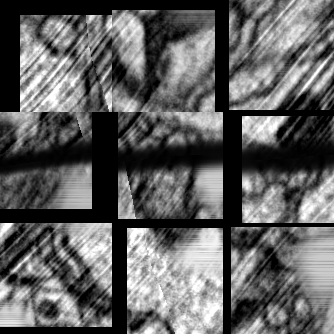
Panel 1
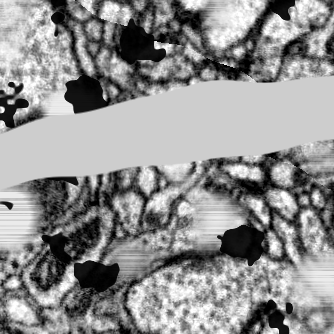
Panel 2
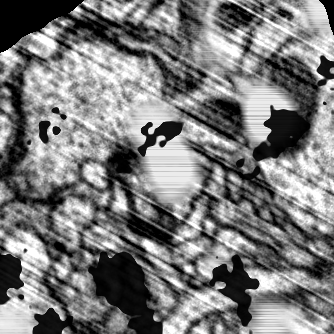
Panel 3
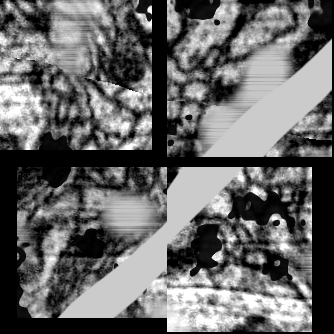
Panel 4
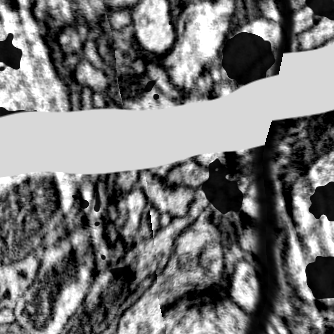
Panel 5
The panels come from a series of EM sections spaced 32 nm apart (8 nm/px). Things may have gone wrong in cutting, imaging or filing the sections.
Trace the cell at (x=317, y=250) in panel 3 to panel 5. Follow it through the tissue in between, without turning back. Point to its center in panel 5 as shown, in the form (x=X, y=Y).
(x=68, y=42)

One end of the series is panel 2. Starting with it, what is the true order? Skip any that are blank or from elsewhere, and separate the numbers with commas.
2, 5, 4, 1, 3

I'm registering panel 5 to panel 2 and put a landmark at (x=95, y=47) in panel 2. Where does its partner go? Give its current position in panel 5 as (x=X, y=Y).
(x=74, y=62)

